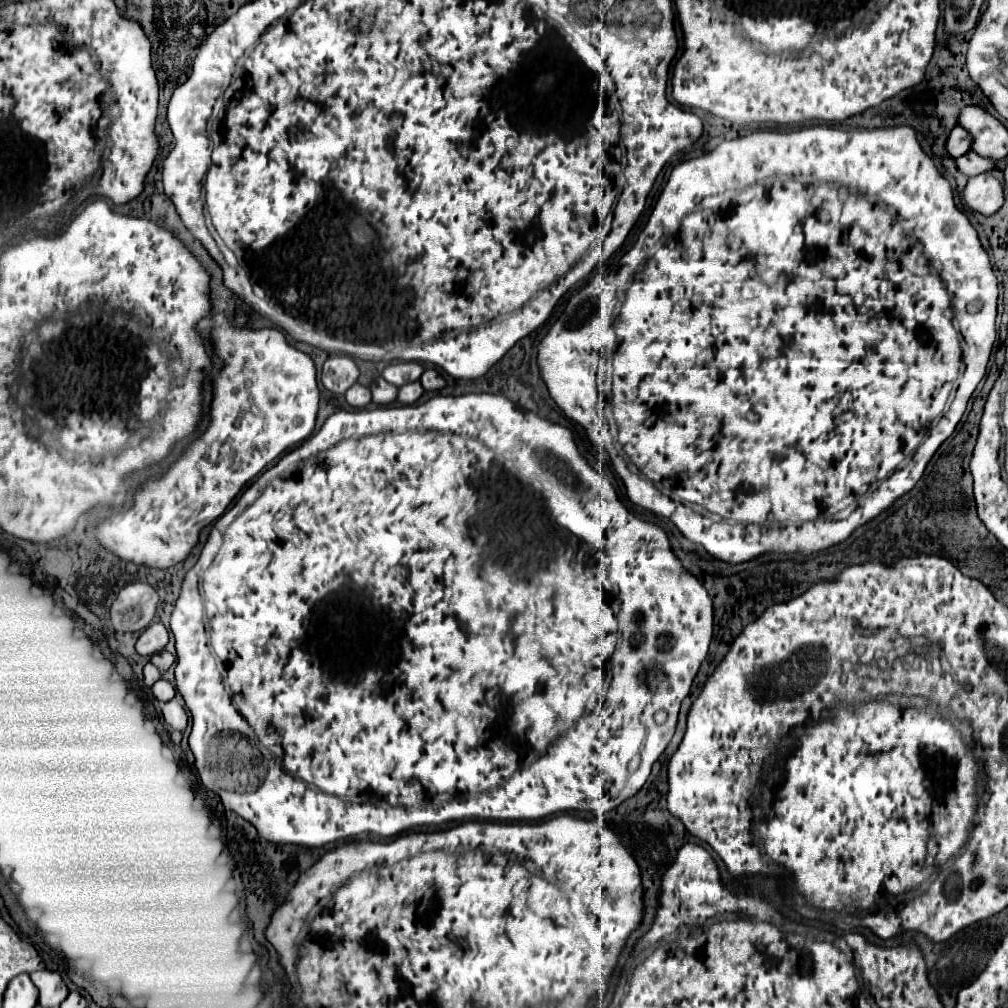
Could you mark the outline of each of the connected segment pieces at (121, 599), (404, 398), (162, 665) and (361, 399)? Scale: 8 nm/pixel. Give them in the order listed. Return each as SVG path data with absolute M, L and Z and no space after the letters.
M143 582L127 584L111 604L115 632L141 632L149 626L159 604L157 590Z
M411 382L411 384L405 384L405 386L399 388L399 398L397 400L401 404L413 404L421 398L421 394L423 394L421 382Z
M163 650L163 652L155 654L155 656L151 656L151 662L159 668L159 672L165 672L165 670L169 670L169 668L171 668L171 664L175 662L175 656Z
M353 384L347 392L345 392L345 400L353 406L353 408L363 408L371 402L371 392L369 388L361 386L361 384Z

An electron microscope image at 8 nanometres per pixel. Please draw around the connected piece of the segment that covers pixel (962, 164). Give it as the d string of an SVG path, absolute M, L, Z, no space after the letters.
M973 150L967 152L967 156L959 156L955 162L957 162L957 168L967 176L979 176L979 174L991 172L995 168L993 158L983 158Z

